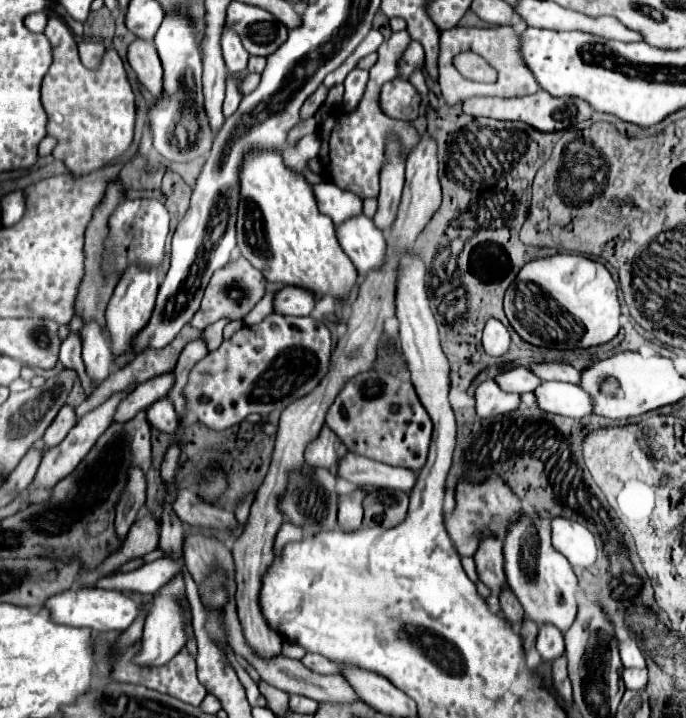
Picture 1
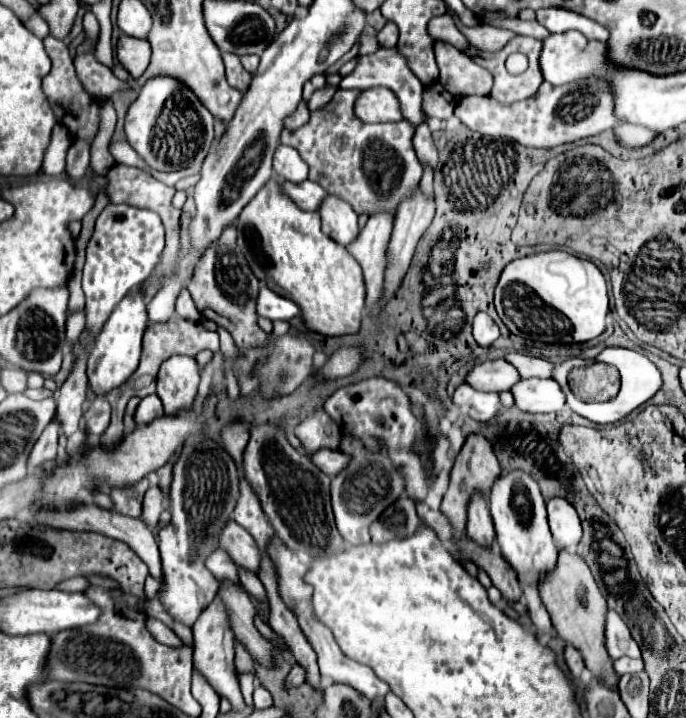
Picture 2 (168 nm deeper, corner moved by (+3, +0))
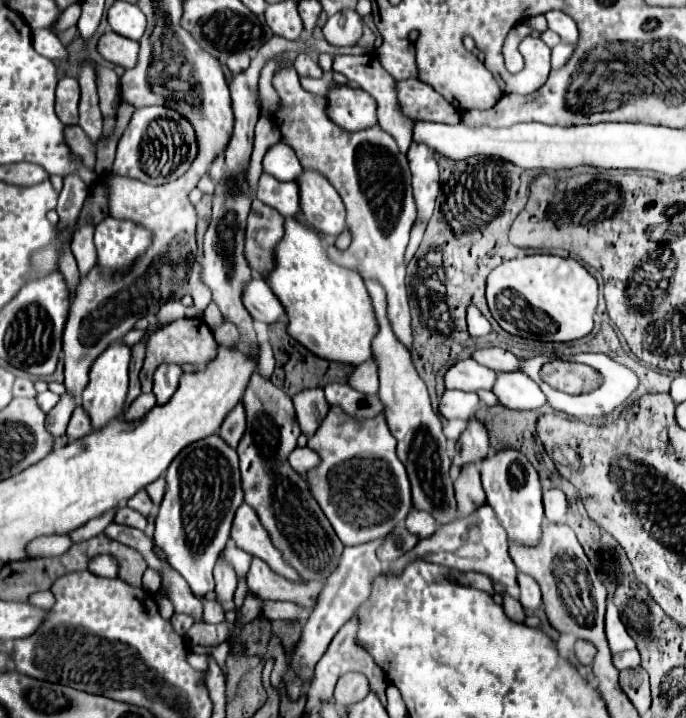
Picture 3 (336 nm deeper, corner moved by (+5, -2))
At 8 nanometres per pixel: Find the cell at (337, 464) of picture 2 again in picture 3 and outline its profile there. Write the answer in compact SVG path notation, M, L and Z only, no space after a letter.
M296 447L288 455L288 463L292 465L294 471L298 471L300 475L306 475L312 467L316 467L320 463L320 457L310 447Z

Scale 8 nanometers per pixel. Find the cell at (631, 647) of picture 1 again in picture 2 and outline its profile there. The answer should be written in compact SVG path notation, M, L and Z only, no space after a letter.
M608 611L606 615L606 649L612 659L620 659L624 655L640 659L638 643L632 639L630 629L616 611Z

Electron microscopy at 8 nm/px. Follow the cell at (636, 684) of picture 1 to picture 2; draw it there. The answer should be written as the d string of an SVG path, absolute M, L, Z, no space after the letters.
M622 657L614 661L614 671L622 677L626 673L642 673L644 671L644 663L642 659L630 659L630 657Z

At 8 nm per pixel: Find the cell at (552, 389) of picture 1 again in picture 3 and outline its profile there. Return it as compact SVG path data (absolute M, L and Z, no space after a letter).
M522 371L498 373L492 393L508 409L538 409L546 405L546 395Z

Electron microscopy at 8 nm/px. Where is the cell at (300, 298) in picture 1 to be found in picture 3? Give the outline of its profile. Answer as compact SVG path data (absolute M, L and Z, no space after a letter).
M254 275L254 279L248 281L248 287L244 287L244 307L252 315L252 319L274 323L280 315L284 315L284 307L274 295L274 291L268 287L268 283Z

